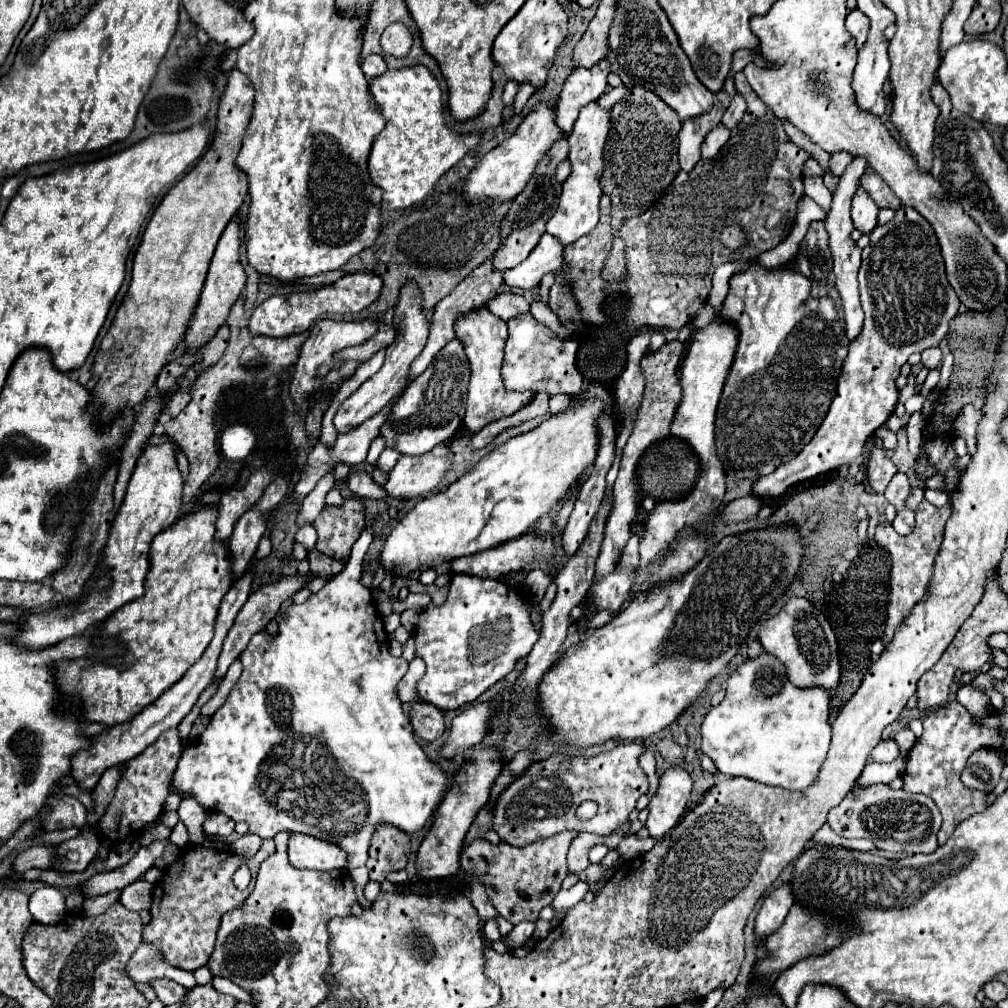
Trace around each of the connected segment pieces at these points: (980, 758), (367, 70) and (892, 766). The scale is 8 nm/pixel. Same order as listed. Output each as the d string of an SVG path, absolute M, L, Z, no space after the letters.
M979 749L973 753L963 769L963 785L983 793L991 793L1001 779L1001 769L1005 759L989 749Z
M369 55L361 61L361 69L363 69L365 77L373 79L373 77L379 77L381 73L385 73L387 65L385 65L385 59L381 55Z
M899 755L891 763L873 763L873 761L869 761L865 765L863 773L859 775L857 785L869 787L869 785L877 785L877 783L889 783L889 781L893 781L895 777L899 777L903 773L905 763L907 763L907 759L903 755Z

